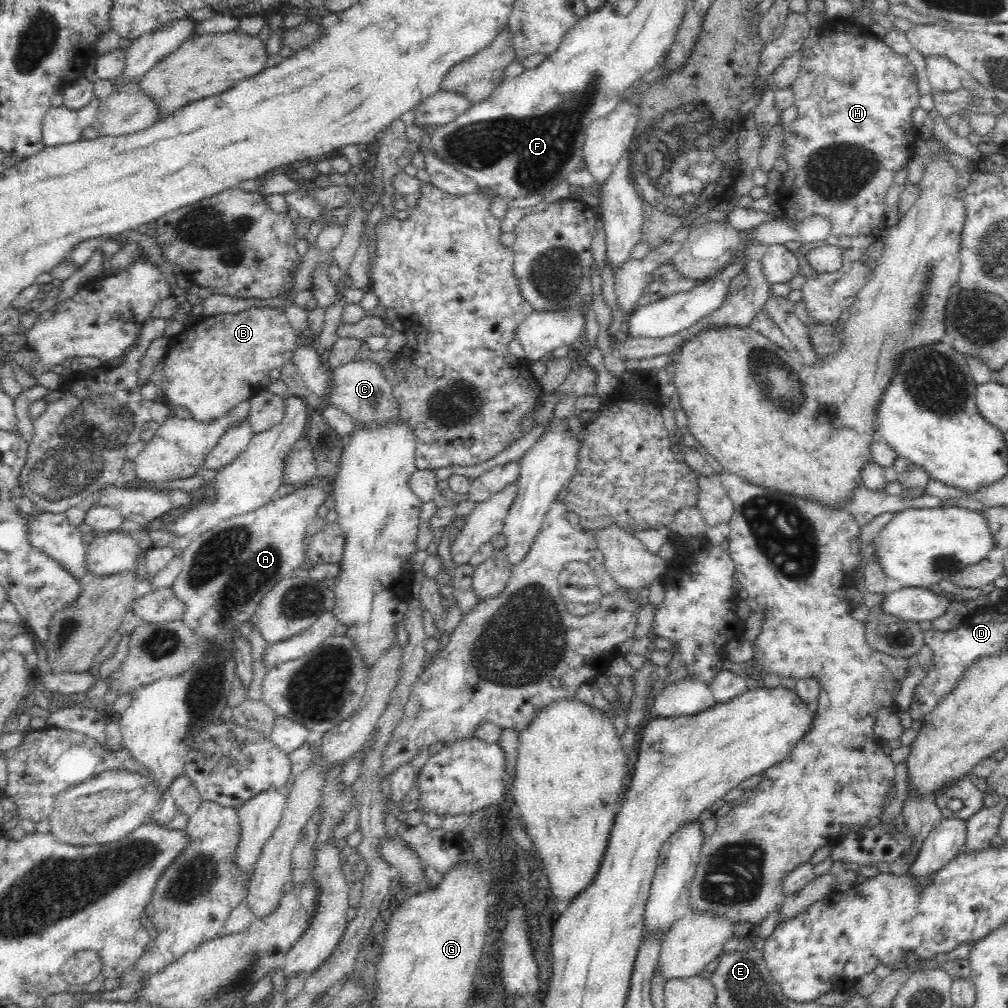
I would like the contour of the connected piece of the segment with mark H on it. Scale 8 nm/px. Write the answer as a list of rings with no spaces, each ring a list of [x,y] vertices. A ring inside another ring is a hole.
[[[828,19],[825,24],[823,24],[821,30],[819,31],[819,39],[812,48],[810,52],[802,58],[802,66],[800,66],[800,72],[798,73],[797,80],[794,80],[791,88],[794,90],[795,106],[798,107],[798,117],[791,123],[783,126],[783,137],[782,137],[782,148],[780,148],[780,157],[786,161],[788,165],[788,170],[783,174],[782,186],[778,190],[778,205],[780,209],[784,212],[784,218],[787,222],[791,224],[800,223],[806,218],[820,218],[826,219],[829,222],[829,232],[826,239],[823,241],[818,241],[814,243],[808,243],[802,245],[799,250],[796,251],[798,262],[799,262],[799,272],[802,274],[807,274],[807,281],[805,285],[801,288],[803,291],[803,300],[806,302],[808,314],[811,320],[816,319],[816,321],[822,321],[822,323],[830,323],[838,321],[842,310],[848,309],[854,302],[858,291],[868,282],[872,274],[872,269],[867,268],[860,264],[860,258],[864,255],[868,255],[867,248],[874,242],[880,240],[882,232],[887,229],[887,220],[885,218],[886,208],[884,199],[886,198],[886,191],[890,188],[890,185],[894,183],[894,176],[896,172],[900,171],[909,162],[909,158],[918,149],[916,140],[919,136],[918,128],[916,124],[912,121],[911,114],[914,109],[919,107],[919,94],[917,86],[913,84],[913,79],[916,79],[916,74],[914,72],[914,66],[908,58],[903,56],[898,56],[891,52],[891,49],[882,41],[877,40],[875,37],[866,34],[864,28],[858,28],[854,24],[848,24],[848,22],[838,22],[838,31],[834,32],[834,26],[836,22],[832,22]],[[822,244],[837,246],[842,250],[842,266],[835,270],[833,273],[818,273],[810,268],[807,264],[806,254],[814,247],[820,246]]]

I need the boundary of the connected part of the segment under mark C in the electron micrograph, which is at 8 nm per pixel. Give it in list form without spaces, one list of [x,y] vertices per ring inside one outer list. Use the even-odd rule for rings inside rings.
[[[352,360],[333,370],[331,385],[328,389],[330,404],[350,413],[354,424],[383,423],[393,421],[400,416],[399,404],[393,395],[394,389],[385,370],[372,360]]]

